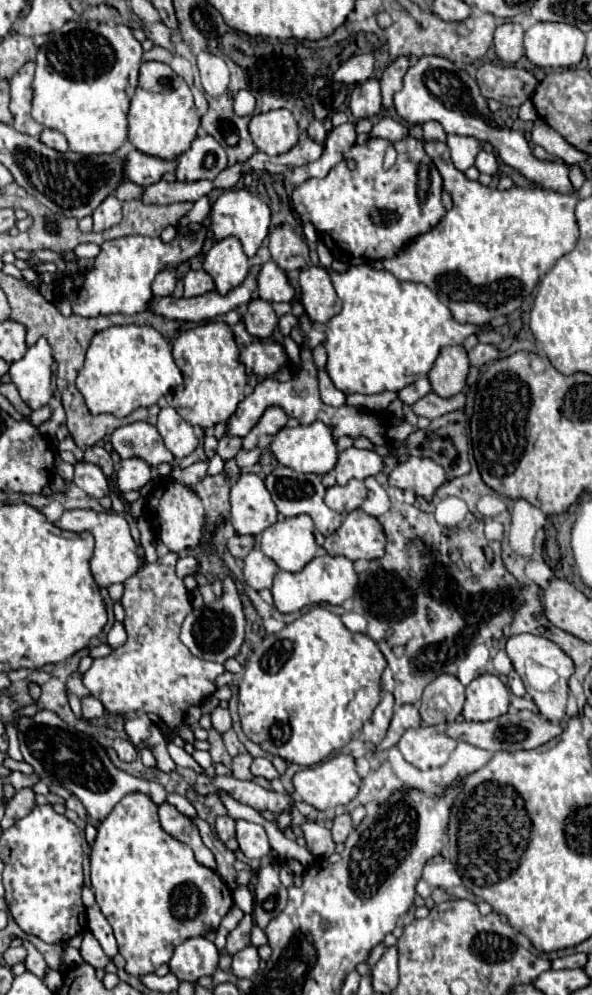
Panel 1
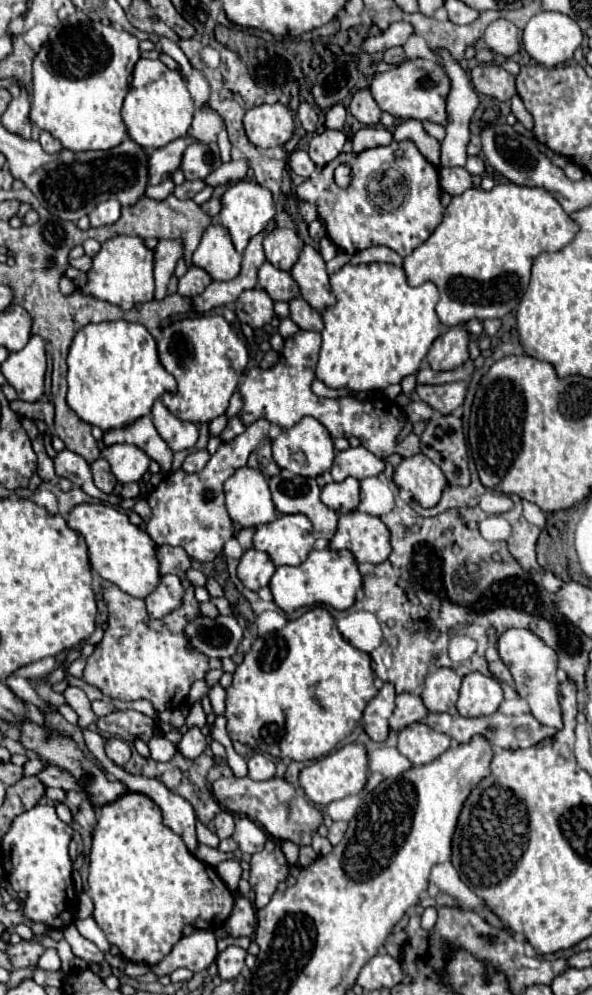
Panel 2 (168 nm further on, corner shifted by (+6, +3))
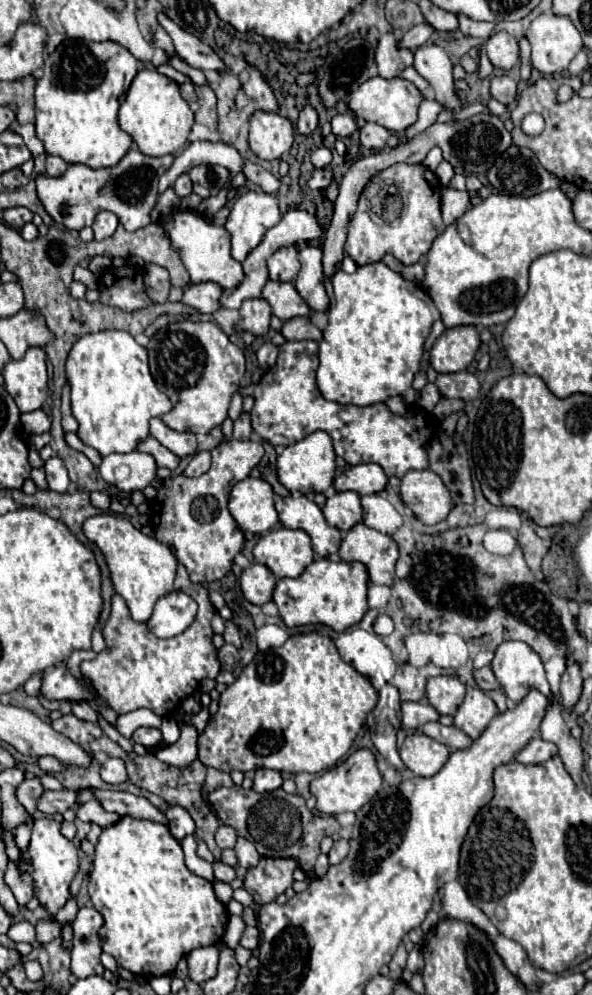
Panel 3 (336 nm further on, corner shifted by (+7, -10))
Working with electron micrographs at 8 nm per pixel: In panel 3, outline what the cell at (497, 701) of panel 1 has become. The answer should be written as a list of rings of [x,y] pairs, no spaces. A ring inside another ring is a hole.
[[[467,688],[465,700],[455,714],[455,726],[475,740],[495,718],[495,714],[497,714],[497,706],[483,690]]]

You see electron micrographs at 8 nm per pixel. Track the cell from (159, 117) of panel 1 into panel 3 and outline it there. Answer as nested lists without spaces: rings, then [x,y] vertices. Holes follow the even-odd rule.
[[[147,68],[137,72],[119,108],[119,126],[133,138],[139,152],[145,152],[147,156],[165,156],[181,150],[193,122],[193,112],[179,94],[177,82]]]

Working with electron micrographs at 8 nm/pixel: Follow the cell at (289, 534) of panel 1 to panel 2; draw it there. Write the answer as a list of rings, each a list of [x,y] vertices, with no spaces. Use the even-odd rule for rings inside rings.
[[[280,515],[272,523],[258,525],[254,533],[254,549],[272,555],[274,565],[298,565],[312,547],[312,523],[306,515]]]

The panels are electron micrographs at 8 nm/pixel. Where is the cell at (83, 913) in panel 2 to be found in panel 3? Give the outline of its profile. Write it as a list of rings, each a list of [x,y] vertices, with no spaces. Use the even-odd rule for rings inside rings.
[[[79,908],[73,920],[73,950],[71,950],[71,972],[77,978],[87,978],[93,974],[103,974],[101,956],[101,938],[99,928],[103,924],[101,914],[95,908]]]

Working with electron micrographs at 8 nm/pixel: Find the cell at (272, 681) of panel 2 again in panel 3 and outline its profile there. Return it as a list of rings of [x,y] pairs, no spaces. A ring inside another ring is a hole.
[[[317,632],[291,636],[283,646],[261,650],[241,676],[227,686],[219,700],[219,712],[199,736],[199,760],[223,772],[273,768],[279,772],[323,772],[341,760],[357,738],[367,714],[377,704],[377,692],[371,682],[351,664],[341,660],[333,640]]]

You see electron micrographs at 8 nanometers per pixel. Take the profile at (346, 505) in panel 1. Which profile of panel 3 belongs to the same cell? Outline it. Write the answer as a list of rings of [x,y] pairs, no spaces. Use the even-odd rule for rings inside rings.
[[[337,492],[335,496],[327,498],[323,514],[331,526],[347,532],[363,518],[361,496],[357,492]]]

